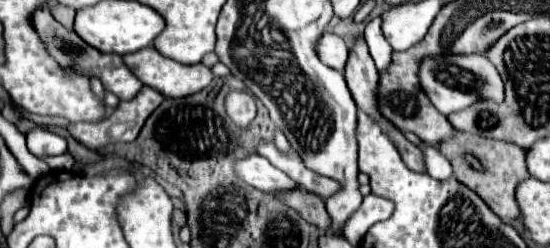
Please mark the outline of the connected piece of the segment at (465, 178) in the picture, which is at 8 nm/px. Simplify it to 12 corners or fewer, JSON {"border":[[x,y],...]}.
{"border":[[460,131],[438,149],[504,223],[526,149]]}

